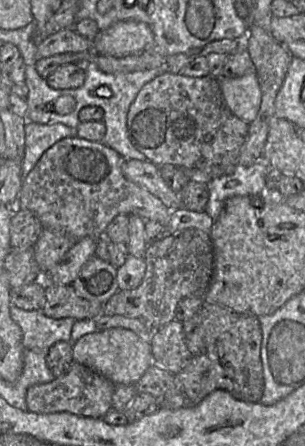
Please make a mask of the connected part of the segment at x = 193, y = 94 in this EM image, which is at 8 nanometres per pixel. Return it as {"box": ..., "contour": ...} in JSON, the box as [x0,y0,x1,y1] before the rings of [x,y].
{"box":[127,73,249,171],"contour":[[[163,73],[153,80],[146,83],[139,93],[137,94],[135,100],[131,104],[128,114],[127,114],[127,131],[128,137],[132,144],[134,145],[136,151],[142,155],[142,159],[135,158],[136,160],[146,160],[158,167],[164,165],[172,165],[179,168],[183,168],[189,171],[202,171],[207,168],[211,168],[214,166],[230,166],[232,165],[238,157],[238,154],[244,144],[247,134],[248,134],[249,123],[239,119],[236,117],[226,106],[219,81],[216,77],[212,77],[211,75],[203,76],[203,77],[190,77],[181,75],[179,73]]]}

